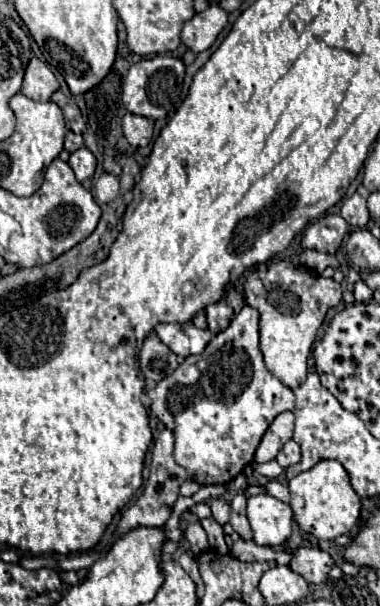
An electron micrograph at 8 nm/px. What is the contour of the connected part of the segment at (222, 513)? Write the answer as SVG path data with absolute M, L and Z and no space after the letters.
M213 499L209 503L211 507L211 513L213 513L213 519L219 523L219 525L225 525L229 521L229 503L223 501L223 499Z

